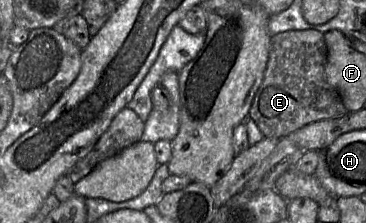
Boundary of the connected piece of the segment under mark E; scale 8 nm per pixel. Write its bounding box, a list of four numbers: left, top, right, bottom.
[248,30,349,139]

